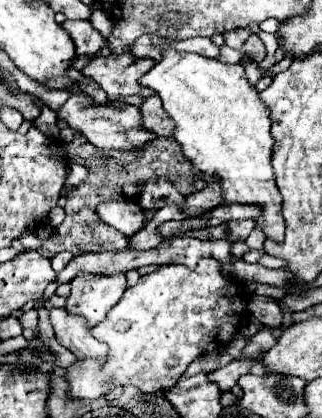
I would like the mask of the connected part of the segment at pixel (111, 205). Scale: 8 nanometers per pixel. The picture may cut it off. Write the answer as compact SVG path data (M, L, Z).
M101 202L97 208L99 216L125 236L133 236L145 224L145 214L135 202Z

